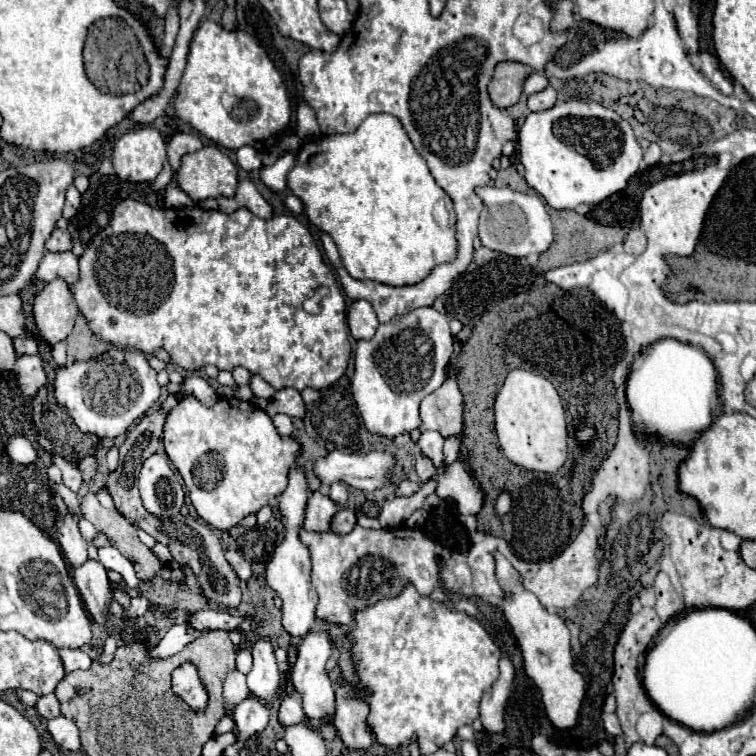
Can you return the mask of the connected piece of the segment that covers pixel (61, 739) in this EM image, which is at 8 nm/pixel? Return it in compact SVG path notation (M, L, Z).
M55 716L47 720L47 730L53 736L53 740L65 748L65 750L73 750L79 752L81 750L81 742L79 742L79 730L75 726L73 720L65 718L65 716Z

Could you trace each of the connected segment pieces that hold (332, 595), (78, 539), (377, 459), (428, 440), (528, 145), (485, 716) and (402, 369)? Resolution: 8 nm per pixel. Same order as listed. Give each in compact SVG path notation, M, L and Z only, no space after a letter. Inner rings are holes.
M355 526L349 534L333 534L333 532L307 532L299 530L299 540L309 548L311 554L311 582L319 594L317 618L325 622L339 622L341 626L351 626L353 612L365 610L377 604L383 598L397 596L407 584L413 584L421 596L429 596L439 582L439 564L435 556L435 542L427 538L421 530L367 530L363 526ZM361 558L379 558L387 564L387 570L371 578L369 592L347 592L345 582L351 568Z
M67 514L61 520L55 520L57 540L71 566L79 566L87 560L87 540L81 536L81 532L77 528L77 520L79 518L75 518L71 514Z
M333 450L327 456L317 458L313 464L313 472L323 486L345 482L359 490L381 488L387 482L391 468L393 456L387 452L371 452L361 456Z
M423 430L423 432L421 432L421 438L419 438L419 442L417 442L417 446L419 446L421 454L427 456L427 458L435 464L435 468L441 468L441 470L447 468L445 454L443 454L443 436L441 436L441 434Z
M585 100L561 102L549 110L529 114L523 126L519 128L517 150L519 150L519 162L525 166L527 184L533 190L537 190L555 210L577 208L579 204L595 206L603 202L605 198L627 186L627 180L639 170L639 162L643 158L643 150L631 126L613 110L603 108L597 102L585 102Z
M501 656L499 670L501 670L501 674L499 674L497 682L481 696L481 722L483 722L485 730L497 732L497 734L505 730L503 710L505 710L505 704L509 700L513 676L515 676L513 664L507 656Z
M415 308L407 314L399 314L391 322L379 324L371 340L359 340L355 348L355 372L351 380L351 390L367 430L383 434L387 438L395 438L399 434L419 428L421 426L419 404L423 396L435 392L445 382L445 368L449 364L451 354L453 354L453 334L449 330L449 320L435 308Z

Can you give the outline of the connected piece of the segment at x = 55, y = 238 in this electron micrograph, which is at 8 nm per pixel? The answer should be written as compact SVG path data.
M55 228L55 230L51 232L51 236L47 238L47 242L45 242L45 248L47 248L49 252L71 250L71 236L69 236L69 232Z

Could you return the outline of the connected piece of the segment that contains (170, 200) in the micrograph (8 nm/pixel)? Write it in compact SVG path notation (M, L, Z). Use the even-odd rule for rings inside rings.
M169 182L165 188L165 206L167 208L179 208L179 206L193 206L193 200L175 186L175 182Z

